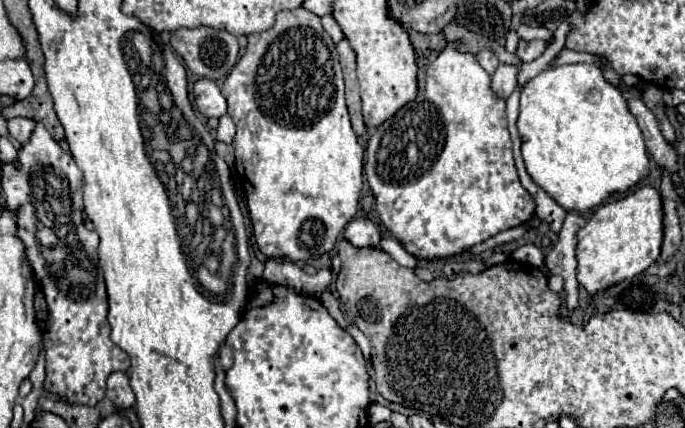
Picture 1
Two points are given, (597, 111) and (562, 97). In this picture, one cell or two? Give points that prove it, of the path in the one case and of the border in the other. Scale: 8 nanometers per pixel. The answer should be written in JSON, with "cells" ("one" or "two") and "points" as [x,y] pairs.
{"cells":"one","points":[[570,104]]}

